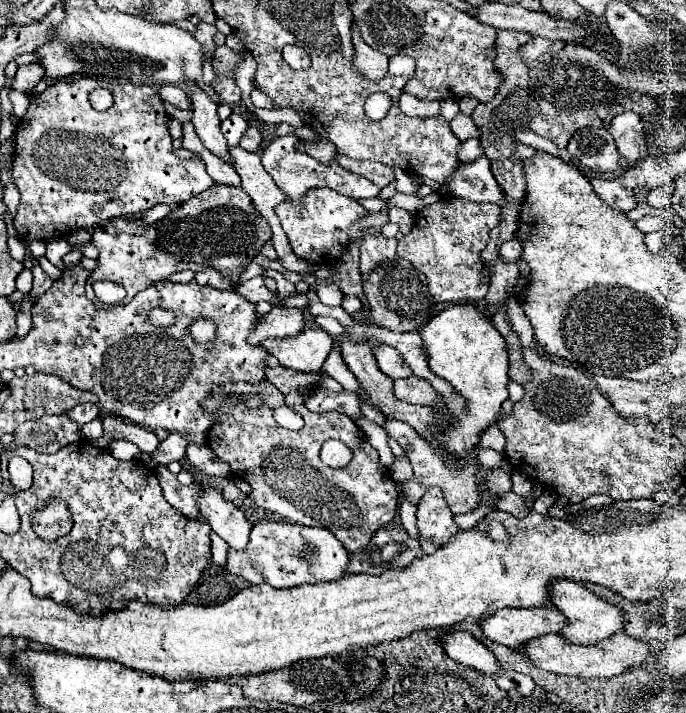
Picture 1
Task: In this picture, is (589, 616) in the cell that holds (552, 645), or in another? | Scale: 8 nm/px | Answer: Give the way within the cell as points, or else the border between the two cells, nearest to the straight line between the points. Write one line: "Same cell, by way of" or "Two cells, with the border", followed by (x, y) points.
Two cells, with the border (557, 633), (557, 635), (563, 636), (564, 640), (572, 644), (588, 645), (595, 644), (597, 641), (613, 636), (616, 632), (623, 631)

